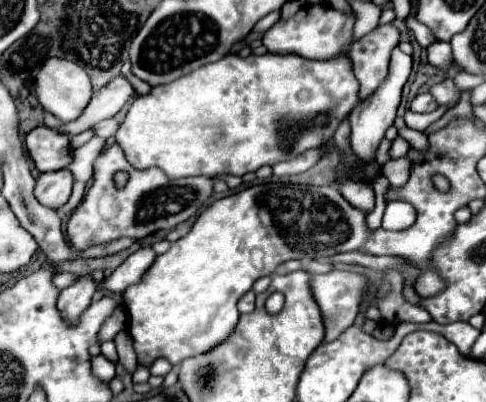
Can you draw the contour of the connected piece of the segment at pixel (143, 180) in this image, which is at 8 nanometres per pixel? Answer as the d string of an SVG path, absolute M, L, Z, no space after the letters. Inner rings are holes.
M114 142L102 150L102 154L94 162L94 184L80 202L80 206L72 212L68 220L68 236L76 250L86 250L94 244L110 242L122 236L130 236L142 240L158 230L172 230L176 224L188 220L196 212L200 212L202 204L212 196L212 178L196 176L196 178L166 178L166 174L158 168L136 170L124 158L124 152ZM124 170L130 174L128 184L118 190L114 186L114 174Z

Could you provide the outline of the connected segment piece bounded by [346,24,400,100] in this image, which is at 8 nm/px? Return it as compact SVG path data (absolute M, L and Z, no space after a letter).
M382 24L356 40L348 50L346 56L352 62L352 72L360 82L360 100L372 96L388 76L390 52L398 44L398 38L400 34L392 24Z

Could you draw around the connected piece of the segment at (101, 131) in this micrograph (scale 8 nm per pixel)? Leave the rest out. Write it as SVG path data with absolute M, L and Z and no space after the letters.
M110 118L98 123L96 127L93 129L95 135L108 139L115 135L119 128L119 123L115 118Z

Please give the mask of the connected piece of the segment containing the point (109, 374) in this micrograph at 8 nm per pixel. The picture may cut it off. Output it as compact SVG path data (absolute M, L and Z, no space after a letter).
M102 354L94 356L92 368L94 368L94 374L100 376L104 382L110 382L114 378L114 364L106 356L102 356Z

